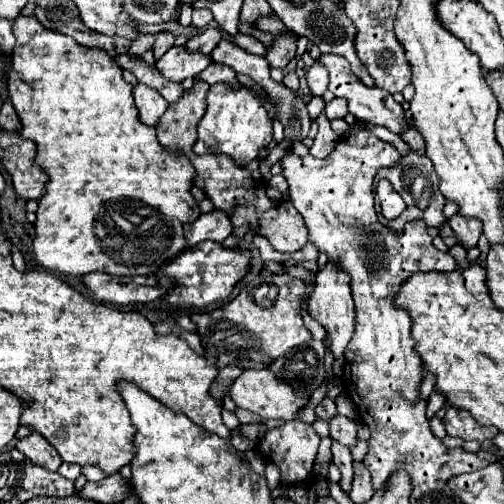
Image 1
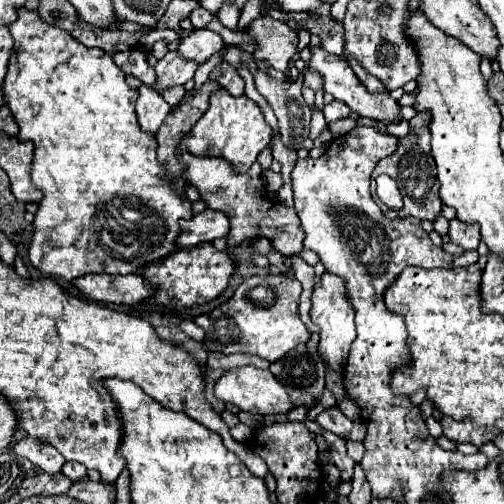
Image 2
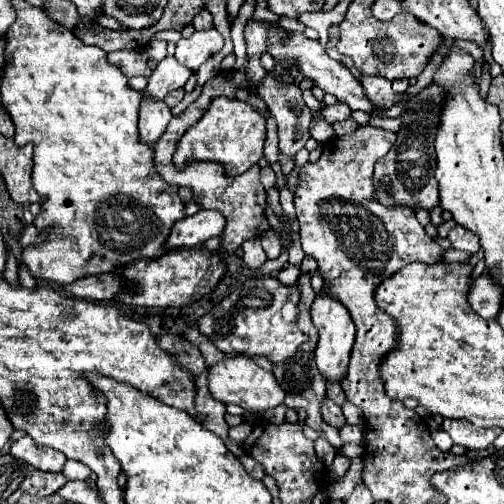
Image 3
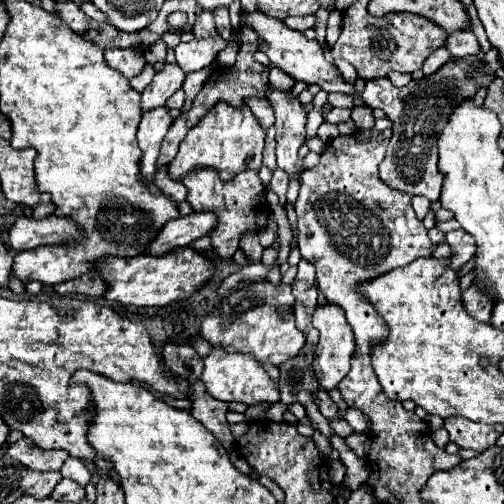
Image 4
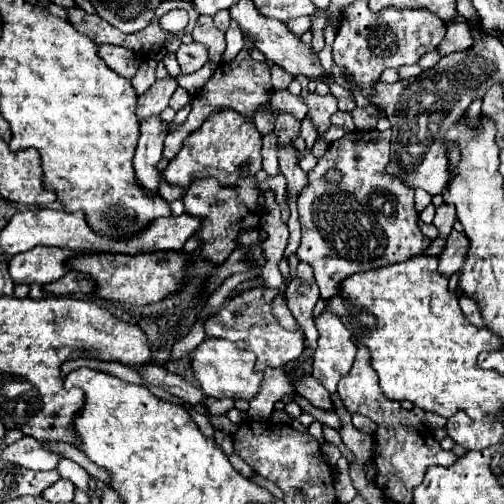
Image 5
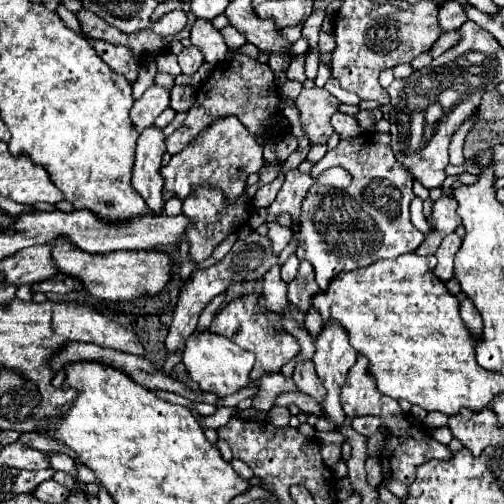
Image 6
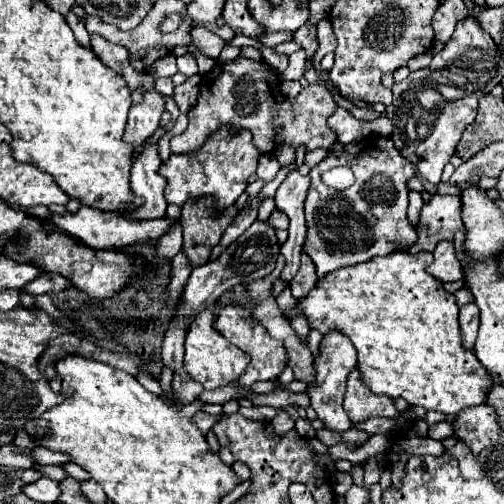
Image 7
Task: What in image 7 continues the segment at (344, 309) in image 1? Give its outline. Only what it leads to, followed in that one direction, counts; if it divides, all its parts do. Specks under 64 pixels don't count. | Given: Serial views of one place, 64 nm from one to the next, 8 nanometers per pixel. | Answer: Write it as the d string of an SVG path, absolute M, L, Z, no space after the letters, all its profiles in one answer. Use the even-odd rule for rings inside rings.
M328 332L328 336L322 338L320 346L318 346L318 356L316 356L316 382L314 386L308 388L310 400L312 400L312 408L316 410L318 418L326 424L326 428L330 430L350 430L352 422L346 416L344 408L342 408L342 398L344 398L344 390L346 390L346 380L350 370L356 366L356 348L352 346L352 342L342 334L342 332Z

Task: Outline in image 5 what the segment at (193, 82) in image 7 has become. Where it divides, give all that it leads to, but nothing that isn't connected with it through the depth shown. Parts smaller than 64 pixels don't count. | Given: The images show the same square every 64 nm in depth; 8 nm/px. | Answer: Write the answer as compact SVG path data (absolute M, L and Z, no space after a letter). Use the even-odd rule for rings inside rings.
M178 88L178 90L172 94L172 98L170 98L170 106L172 106L174 110L180 110L182 106L186 106L188 100L190 100L188 92L186 92L184 88Z

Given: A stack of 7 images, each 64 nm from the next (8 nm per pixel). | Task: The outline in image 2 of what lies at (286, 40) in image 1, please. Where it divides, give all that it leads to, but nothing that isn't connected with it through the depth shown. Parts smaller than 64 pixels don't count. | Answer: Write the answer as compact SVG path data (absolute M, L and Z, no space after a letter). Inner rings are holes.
M258 18L248 26L246 32L252 34L258 42L254 58L272 60L272 66L278 66L284 73L289 72L288 64L290 58L296 54L298 34L286 22L272 18Z

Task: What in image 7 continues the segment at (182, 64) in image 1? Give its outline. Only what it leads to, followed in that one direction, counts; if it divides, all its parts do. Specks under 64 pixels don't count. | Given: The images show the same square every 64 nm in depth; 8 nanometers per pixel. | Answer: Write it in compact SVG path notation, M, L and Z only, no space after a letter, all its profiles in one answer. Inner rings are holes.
M156 88L146 90L144 100L130 108L124 140L136 148L142 146L156 132L164 106L166 106L164 94L160 94Z

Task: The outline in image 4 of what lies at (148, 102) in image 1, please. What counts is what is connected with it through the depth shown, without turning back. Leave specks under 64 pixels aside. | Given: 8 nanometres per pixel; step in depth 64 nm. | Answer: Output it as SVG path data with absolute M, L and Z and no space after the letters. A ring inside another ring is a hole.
M156 108L152 112L142 112L142 122L138 126L138 144L142 150L142 176L152 180L156 174L156 160L160 154L160 142L164 140L172 118L168 108Z

